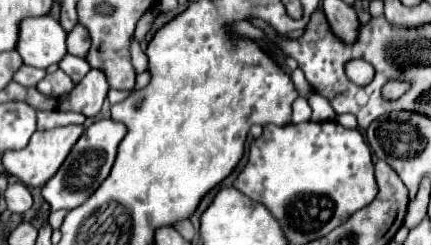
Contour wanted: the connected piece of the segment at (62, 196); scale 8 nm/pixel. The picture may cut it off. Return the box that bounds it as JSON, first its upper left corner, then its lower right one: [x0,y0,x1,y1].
[42,120,128,212]

